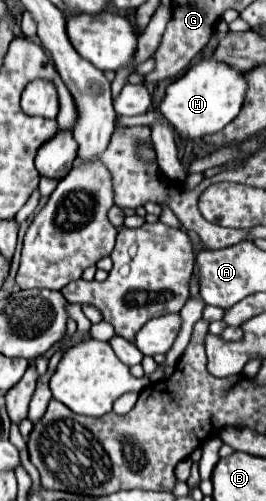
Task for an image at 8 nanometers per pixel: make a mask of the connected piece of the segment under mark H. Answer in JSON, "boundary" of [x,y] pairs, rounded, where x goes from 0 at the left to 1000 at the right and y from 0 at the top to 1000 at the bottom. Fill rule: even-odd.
{"boundary":[[[786,116],[726,128],[688,152],[673,152],[658,164],[628,172],[598,220],[680,275],[741,279],[778,267],[808,267],[838,259],[898,228],[921,200],[921,184],[929,176],[921,176],[914,144]]]}

